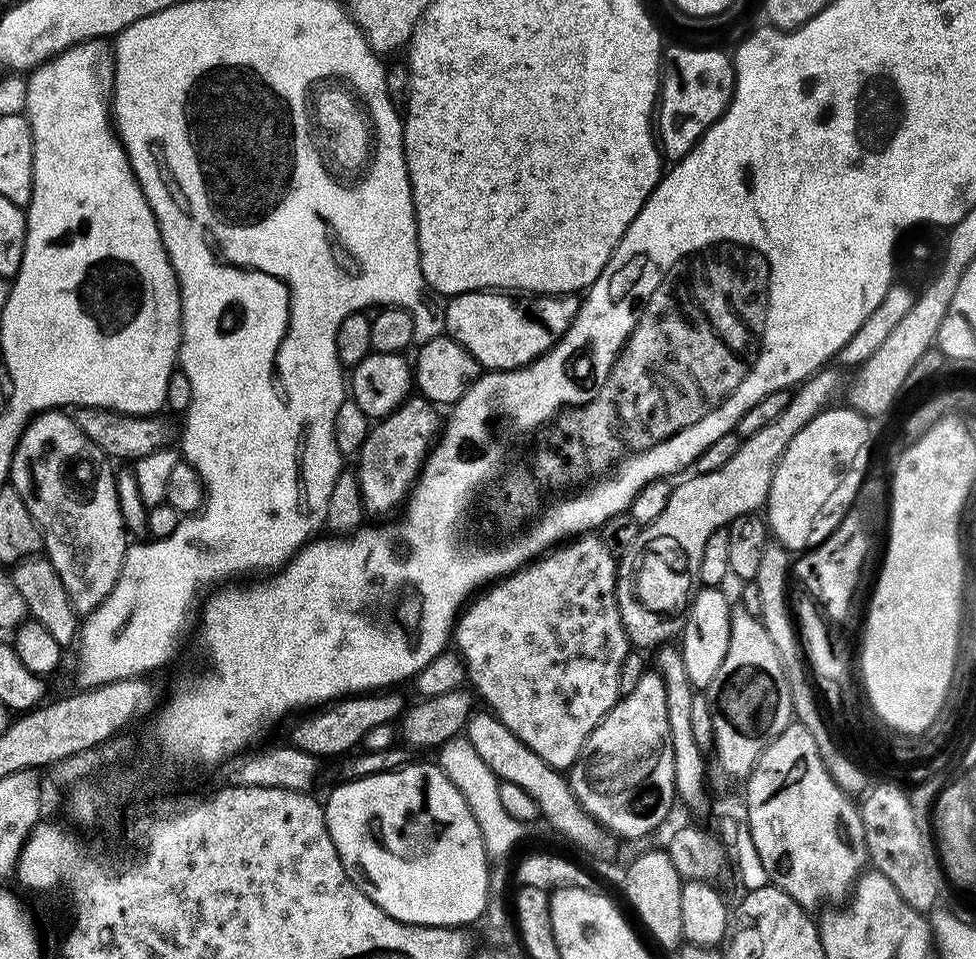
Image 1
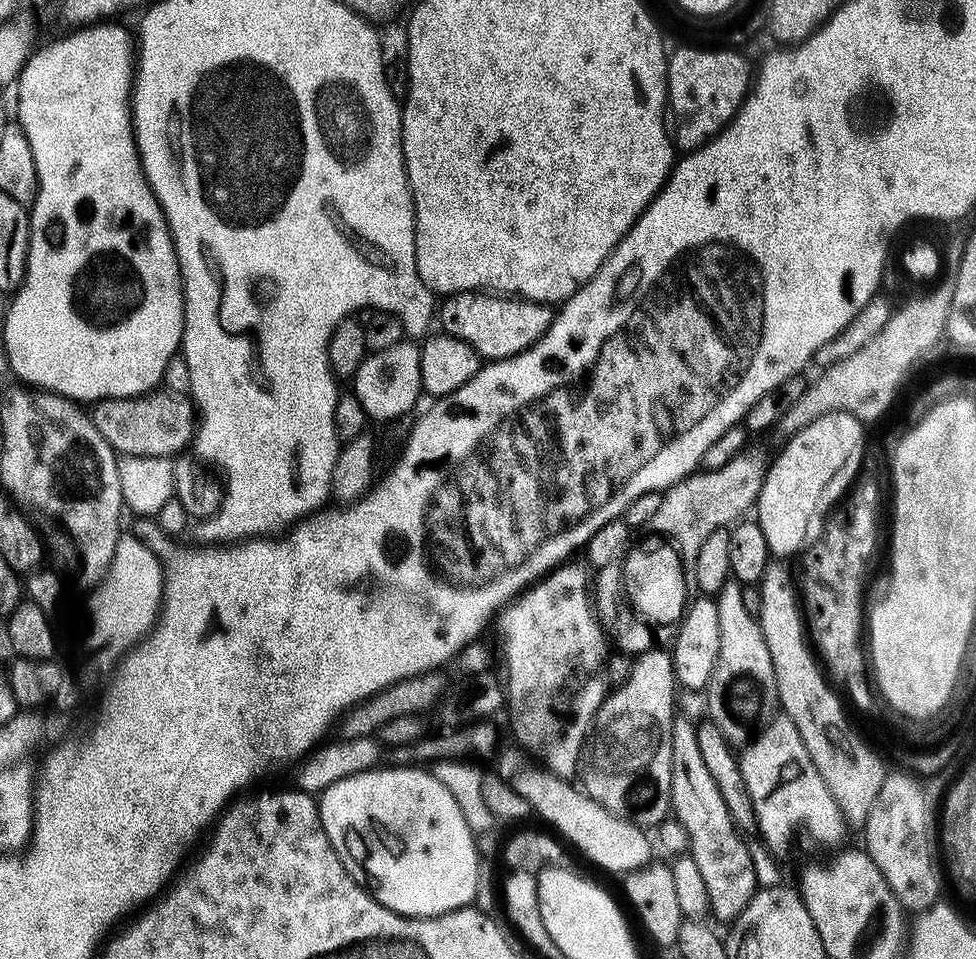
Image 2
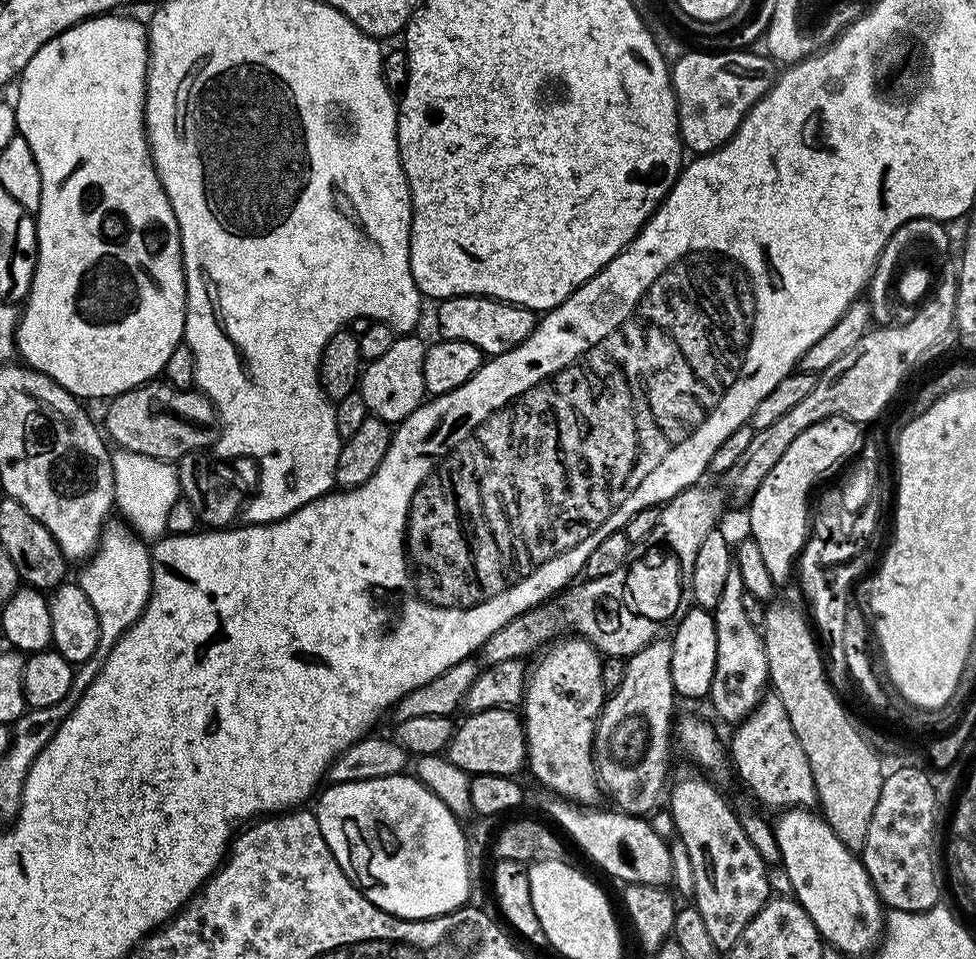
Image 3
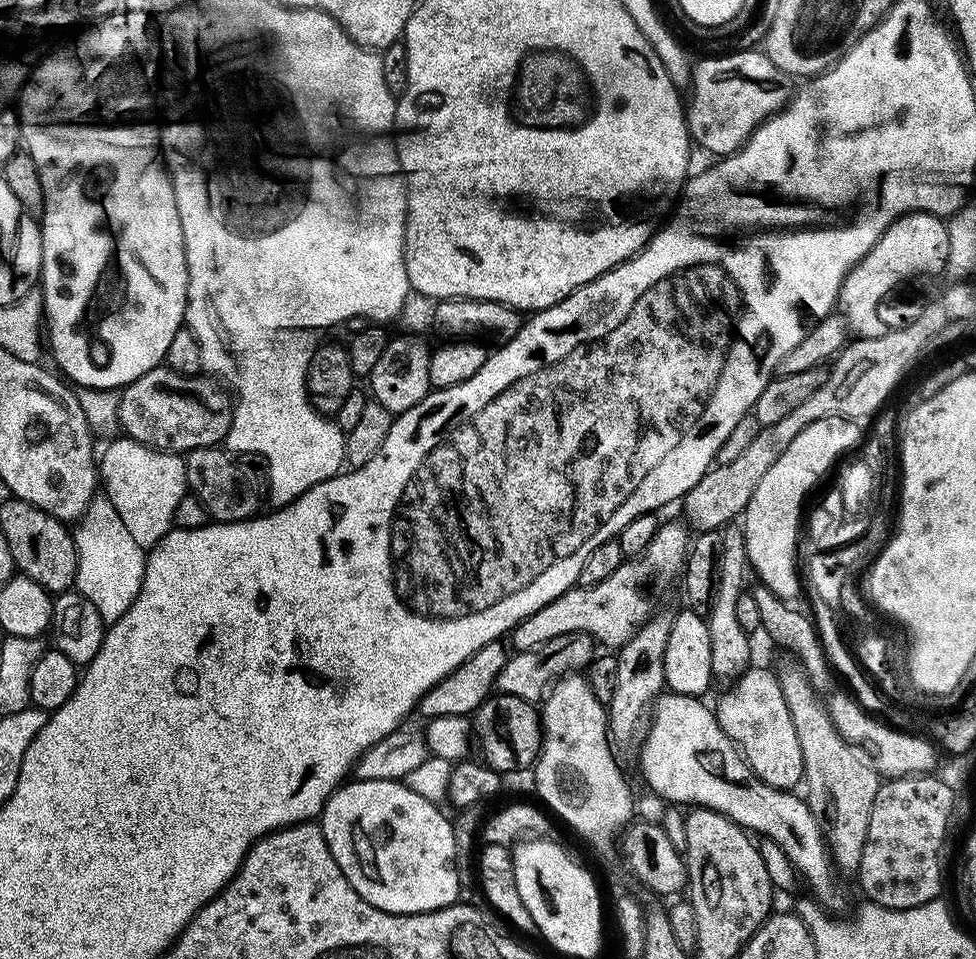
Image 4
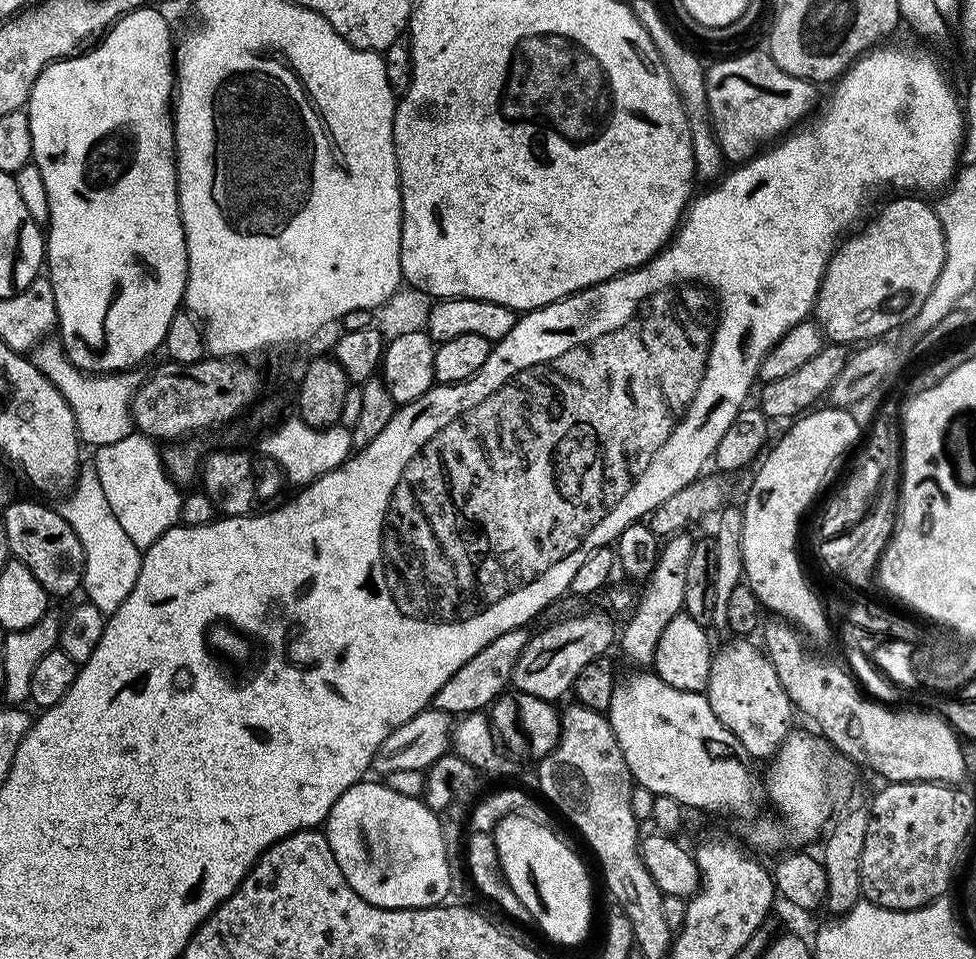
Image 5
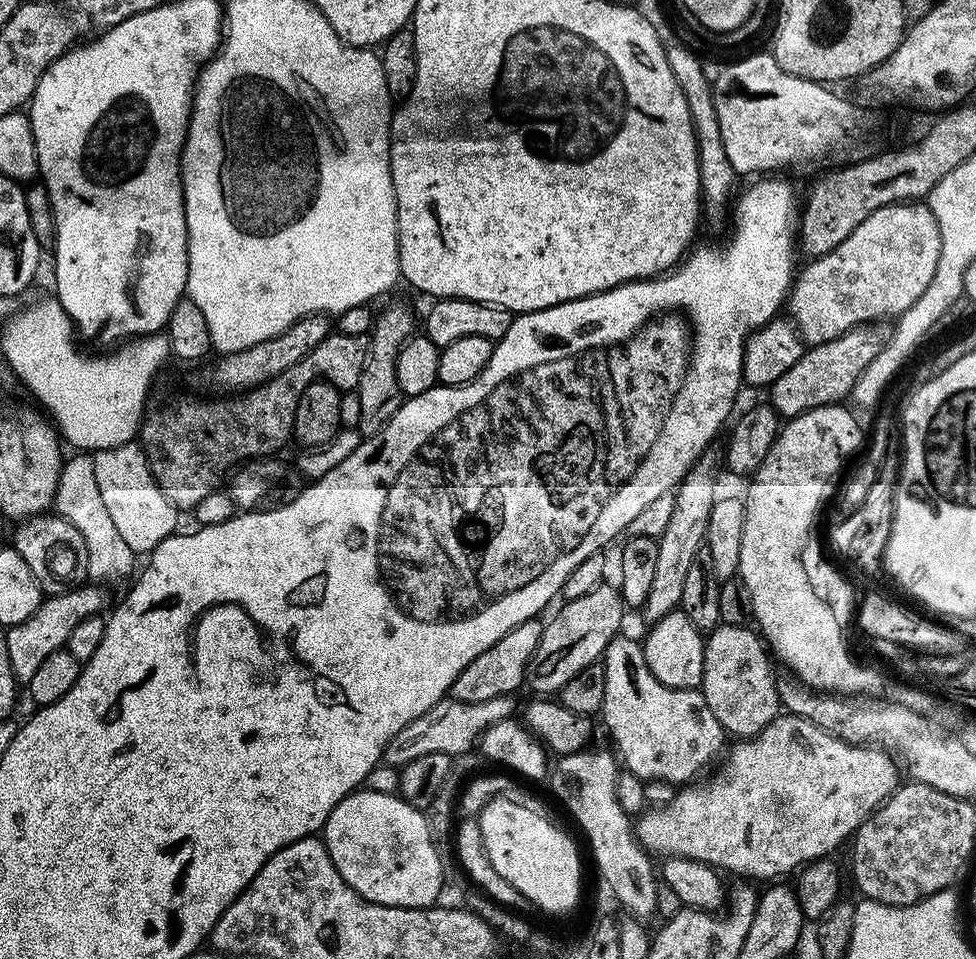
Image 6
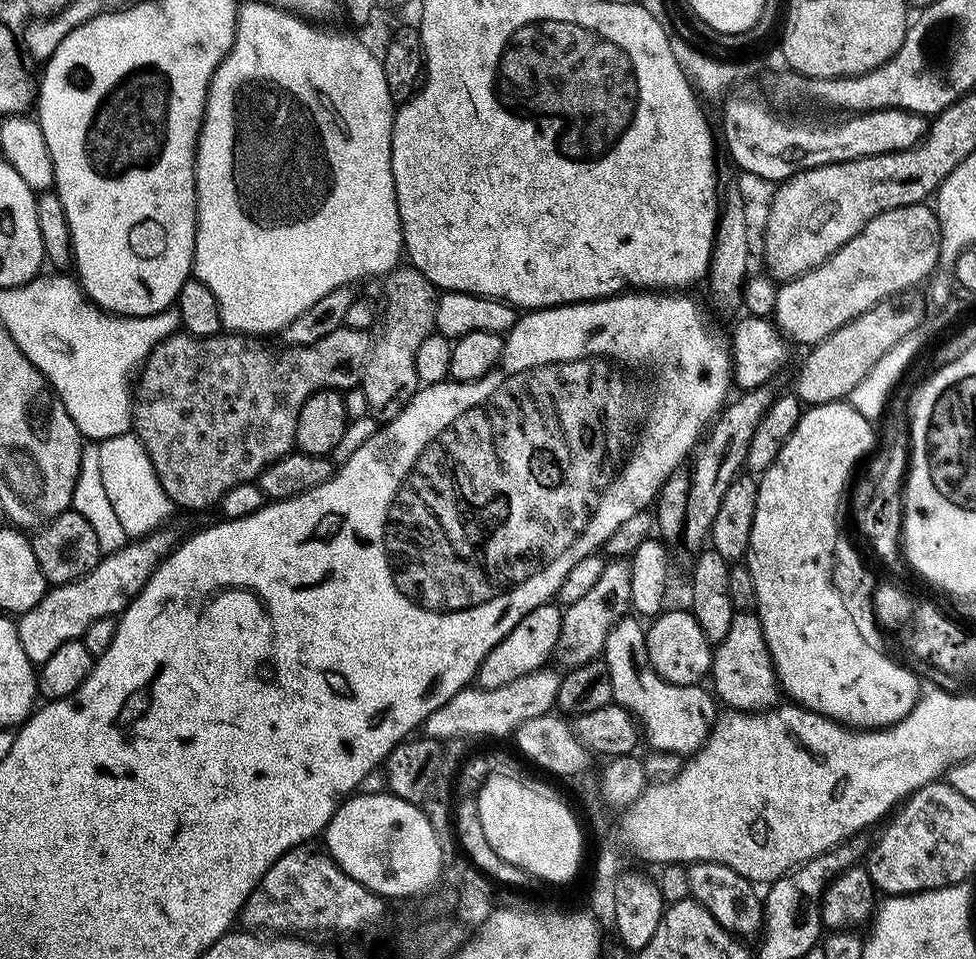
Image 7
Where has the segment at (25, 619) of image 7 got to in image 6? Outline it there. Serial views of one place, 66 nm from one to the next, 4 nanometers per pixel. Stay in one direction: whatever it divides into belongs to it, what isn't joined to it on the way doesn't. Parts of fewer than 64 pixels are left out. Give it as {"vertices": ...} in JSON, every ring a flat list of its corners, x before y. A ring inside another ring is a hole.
{"vertices":[[73,586,67,590,57,591,49,598,41,599,38,610,26,618,26,622,11,625,7,629,8,657,12,663,12,671,15,672,17,681,26,682,42,666,46,658,50,658,52,652,59,652,67,645,68,638,74,626,86,618,97,615,104,604,104,596,96,588,84,588,85,586]]}

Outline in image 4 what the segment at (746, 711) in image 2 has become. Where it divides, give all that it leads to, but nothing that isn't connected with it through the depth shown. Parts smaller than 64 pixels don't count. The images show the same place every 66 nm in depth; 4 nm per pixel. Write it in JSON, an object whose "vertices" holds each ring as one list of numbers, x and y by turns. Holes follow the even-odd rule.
{"vertices":[[736,526,723,529,724,541,718,544,718,575,716,578,716,597,712,600,712,609,708,611,707,622,710,630,710,662,712,674,717,681,735,681,740,673,750,667,748,660,752,656,750,634,738,622,738,598,745,595,744,575,749,575,750,565,743,531]]}

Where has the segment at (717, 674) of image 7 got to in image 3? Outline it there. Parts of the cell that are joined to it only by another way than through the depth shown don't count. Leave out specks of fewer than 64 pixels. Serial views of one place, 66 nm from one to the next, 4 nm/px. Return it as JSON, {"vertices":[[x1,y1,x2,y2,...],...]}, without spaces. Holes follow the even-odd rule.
{"vertices":[[768,694,760,703,735,725,736,733,730,740,730,760,736,763,736,772,744,784,765,804,775,810,787,810,816,804,814,774,810,774,810,762,802,751,802,742,790,726,786,706,774,694]]}

